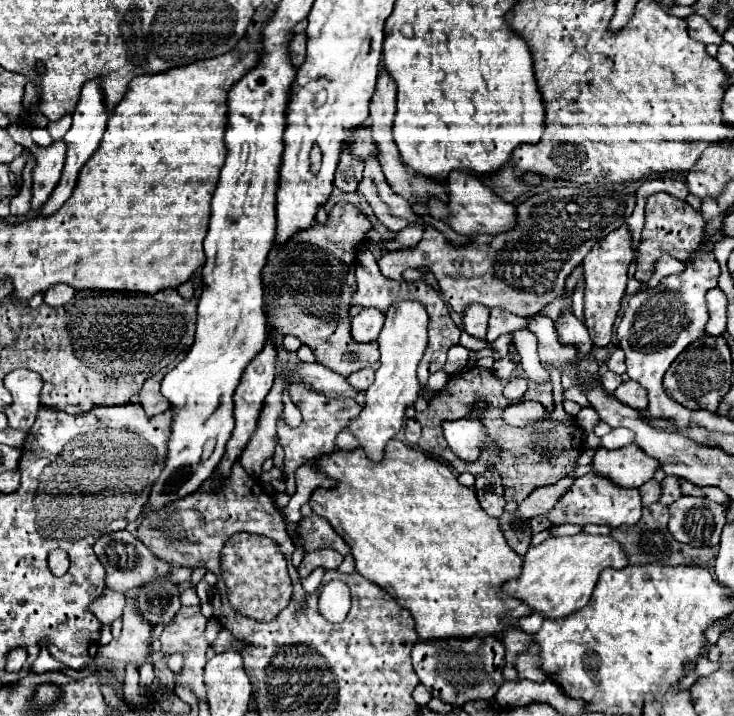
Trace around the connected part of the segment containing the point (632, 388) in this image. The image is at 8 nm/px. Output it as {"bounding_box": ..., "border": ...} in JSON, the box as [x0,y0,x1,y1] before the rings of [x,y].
{"bounding_box":[614,380,648,410],"border":[[[626,380],[622,382],[616,390],[614,390],[614,396],[622,402],[622,404],[628,404],[636,410],[646,410],[648,406],[648,396],[646,396],[646,390],[636,386],[634,380]]]}

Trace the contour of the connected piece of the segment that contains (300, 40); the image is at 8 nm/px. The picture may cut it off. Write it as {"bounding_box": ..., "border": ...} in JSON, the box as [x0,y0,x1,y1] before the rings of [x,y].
{"bounding_box":[290,34,306,68],"border":[[[294,34],[292,44],[290,44],[290,52],[292,52],[292,64],[300,68],[300,62],[304,62],[304,54],[306,54],[306,34]]]}

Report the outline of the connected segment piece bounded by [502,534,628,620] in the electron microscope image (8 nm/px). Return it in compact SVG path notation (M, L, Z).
M576 534L548 538L528 550L528 554L524 556L522 574L514 580L504 582L502 590L528 604L532 612L542 614L546 620L558 620L584 608L590 602L596 580L604 568L624 568L626 564L626 554L610 536Z

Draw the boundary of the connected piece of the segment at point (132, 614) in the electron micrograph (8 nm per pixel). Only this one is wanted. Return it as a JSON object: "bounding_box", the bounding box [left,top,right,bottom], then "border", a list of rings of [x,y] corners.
{"bounding_box":[96,598,152,666],"border":[[[126,598],[126,608],[122,614],[122,636],[120,640],[112,640],[106,646],[98,648],[96,660],[106,662],[106,660],[120,660],[120,662],[134,662],[140,666],[146,662],[150,654],[150,638],[152,638],[152,626],[144,620],[138,600],[136,598]]]}

